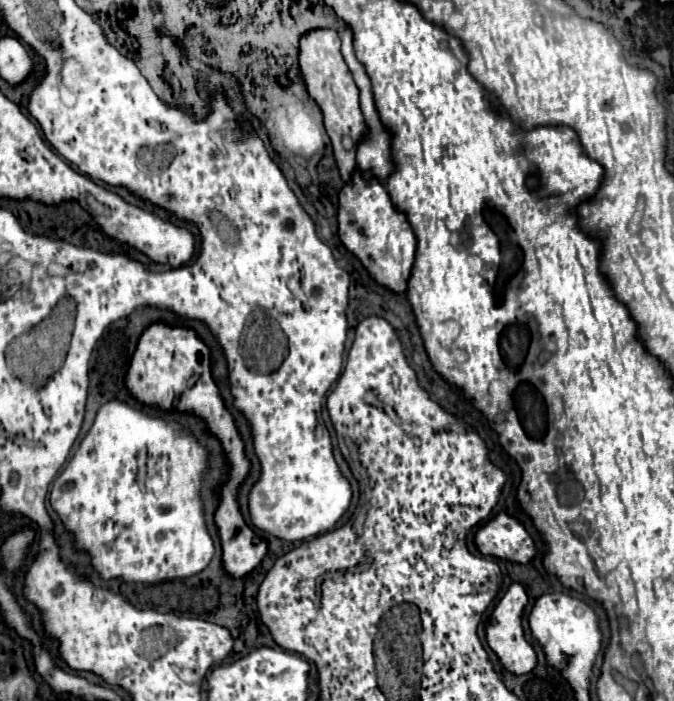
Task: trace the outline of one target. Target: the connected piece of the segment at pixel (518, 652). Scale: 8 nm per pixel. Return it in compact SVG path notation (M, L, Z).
M514 582L506 590L506 594L500 598L496 608L492 610L492 618L490 618L488 626L486 626L486 642L488 642L490 650L498 656L504 670L508 670L512 674L528 674L536 666L536 652L526 642L524 630L522 630L522 612L524 612L526 604L528 604L526 590L520 584Z

